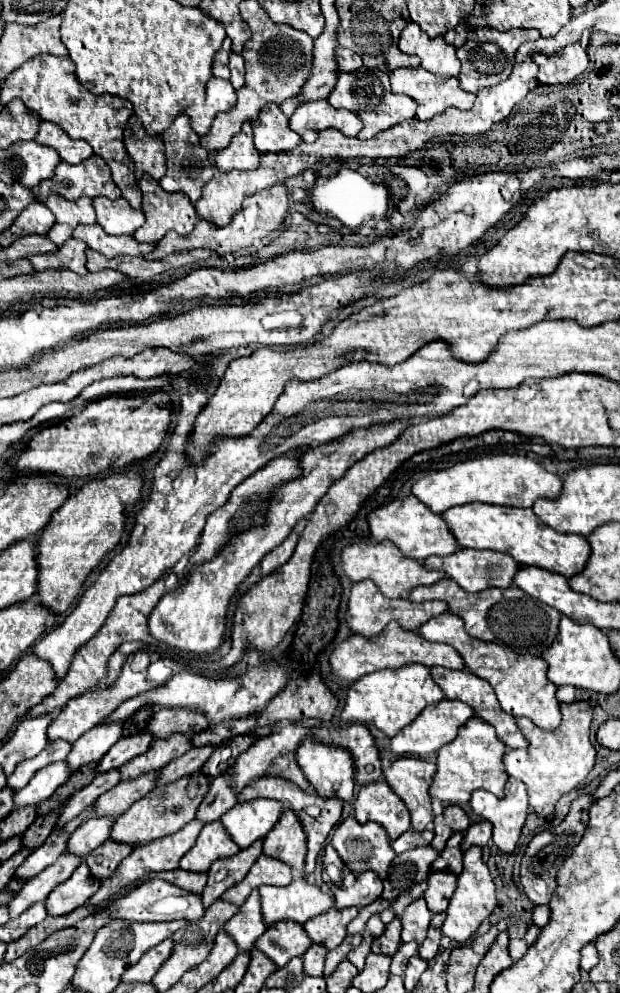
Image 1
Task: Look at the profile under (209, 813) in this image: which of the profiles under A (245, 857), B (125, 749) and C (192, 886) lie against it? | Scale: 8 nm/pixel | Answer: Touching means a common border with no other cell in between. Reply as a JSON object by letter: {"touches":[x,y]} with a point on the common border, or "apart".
{"A":"apart","B":"apart","C":"apart"}

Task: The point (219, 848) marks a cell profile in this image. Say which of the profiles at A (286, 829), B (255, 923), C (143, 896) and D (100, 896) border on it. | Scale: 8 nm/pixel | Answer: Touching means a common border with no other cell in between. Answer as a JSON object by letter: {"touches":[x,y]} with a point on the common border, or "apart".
{"A":"apart","B":"apart","C":"apart","D":{"touches":[191,847]}}

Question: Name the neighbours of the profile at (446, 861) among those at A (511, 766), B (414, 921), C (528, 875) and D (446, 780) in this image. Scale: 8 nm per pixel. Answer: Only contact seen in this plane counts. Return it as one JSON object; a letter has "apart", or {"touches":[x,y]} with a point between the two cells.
{"A":"apart","B":"apart","C":"apart","D":"apart"}

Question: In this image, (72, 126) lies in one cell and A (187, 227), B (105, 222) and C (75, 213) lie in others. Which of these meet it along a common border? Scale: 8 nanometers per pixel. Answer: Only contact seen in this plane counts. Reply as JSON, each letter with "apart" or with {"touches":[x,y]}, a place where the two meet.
{"A":{"touches":[140,194]},"B":{"touches":[130,204]},"C":"apart"}

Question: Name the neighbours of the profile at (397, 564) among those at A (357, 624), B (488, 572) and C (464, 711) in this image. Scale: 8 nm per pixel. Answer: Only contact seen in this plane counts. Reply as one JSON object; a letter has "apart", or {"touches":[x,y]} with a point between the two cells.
{"A":{"touches":[380,591]},"B":{"touches":[434,569]},"C":"apart"}

